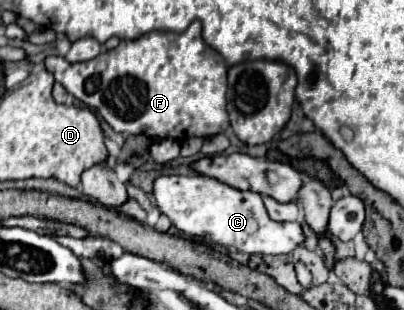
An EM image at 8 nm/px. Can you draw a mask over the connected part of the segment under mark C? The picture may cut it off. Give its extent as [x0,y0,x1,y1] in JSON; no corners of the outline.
[154,176,304,254]

